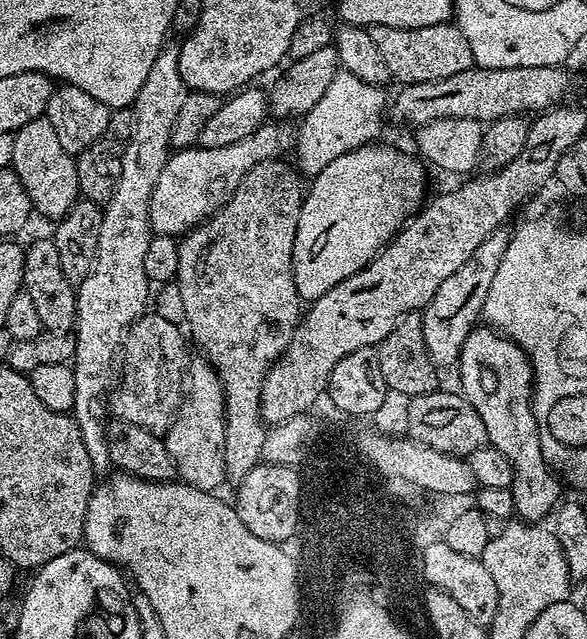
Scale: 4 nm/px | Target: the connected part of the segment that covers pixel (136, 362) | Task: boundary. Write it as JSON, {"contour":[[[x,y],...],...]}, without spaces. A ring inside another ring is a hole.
{"contour":[[[144,312],[133,323],[125,339],[125,357],[121,362],[121,381],[118,383],[117,388],[112,389],[109,399],[110,413],[116,419],[128,422],[129,424],[137,424],[141,428],[145,428],[149,432],[160,436],[166,435],[167,431],[171,429],[171,423],[175,420],[177,407],[181,402],[179,381],[182,378],[184,381],[184,370],[189,362],[189,357],[187,358],[188,339],[185,337],[185,334],[185,339],[183,339],[181,331],[183,330],[178,325],[169,323],[164,317],[159,316],[155,312]]]}

